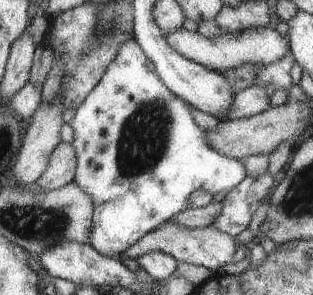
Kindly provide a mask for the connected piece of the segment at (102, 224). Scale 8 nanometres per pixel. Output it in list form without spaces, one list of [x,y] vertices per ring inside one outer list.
[[[130,40],[122,45],[121,51],[113,63],[110,63],[108,70],[104,74],[104,78],[90,91],[88,98],[76,109],[74,119],[70,121],[70,126],[74,130],[74,141],[72,146],[76,155],[76,174],[75,183],[88,192],[94,199],[94,216],[93,225],[91,228],[91,237],[89,238],[89,245],[101,255],[108,258],[116,258],[122,256],[134,243],[137,243],[144,235],[149,234],[150,231],[157,229],[162,224],[166,223],[175,214],[189,208],[189,196],[198,189],[209,192],[212,195],[217,195],[221,191],[230,192],[236,188],[246,177],[247,169],[242,161],[230,158],[220,152],[216,152],[212,147],[209,147],[209,141],[205,135],[206,131],[198,127],[193,119],[193,114],[190,112],[189,106],[180,97],[177,97],[168,87],[164,81],[156,73],[152,73],[146,67],[147,56],[141,49],[141,45],[135,40]]]

